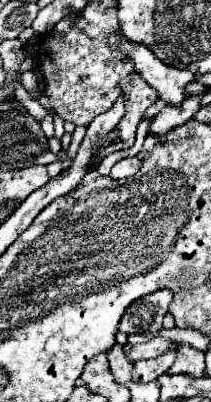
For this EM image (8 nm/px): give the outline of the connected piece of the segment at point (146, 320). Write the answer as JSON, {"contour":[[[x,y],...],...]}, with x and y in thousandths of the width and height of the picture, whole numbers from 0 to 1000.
{"contour":[[[768,719],[711,734],[682,734],[654,744],[654,754],[626,754],[597,774],[597,784],[569,799],[569,823],[597,833],[626,828],[692,828],[692,833],[749,833],[768,818],[768,794],[796,779],[796,759],[815,749],[815,724]]]}

